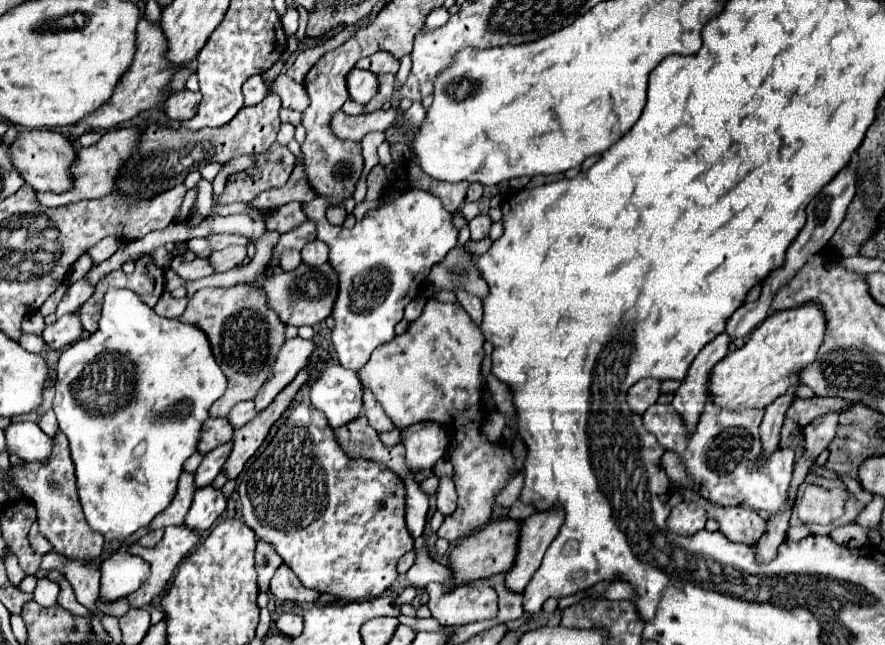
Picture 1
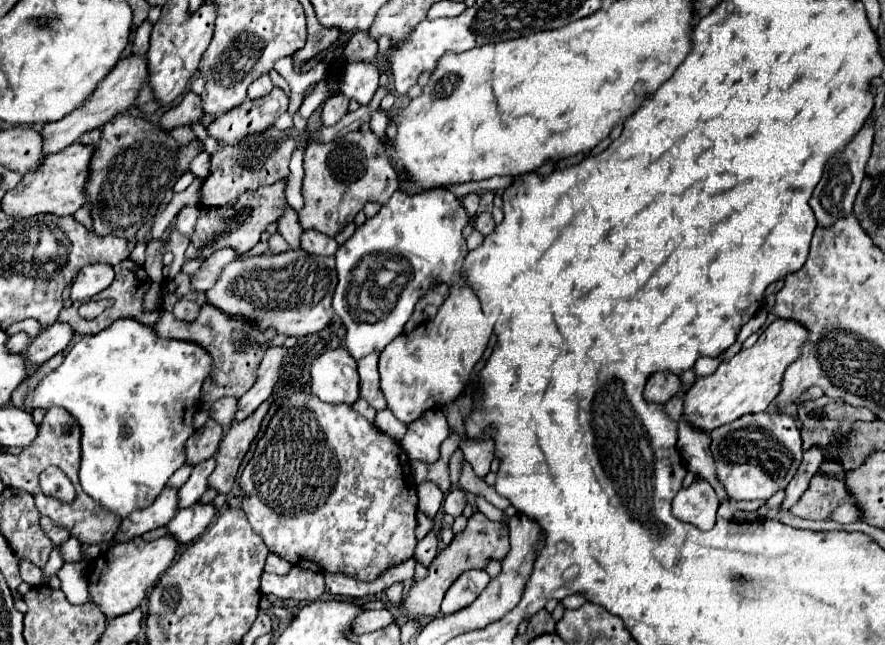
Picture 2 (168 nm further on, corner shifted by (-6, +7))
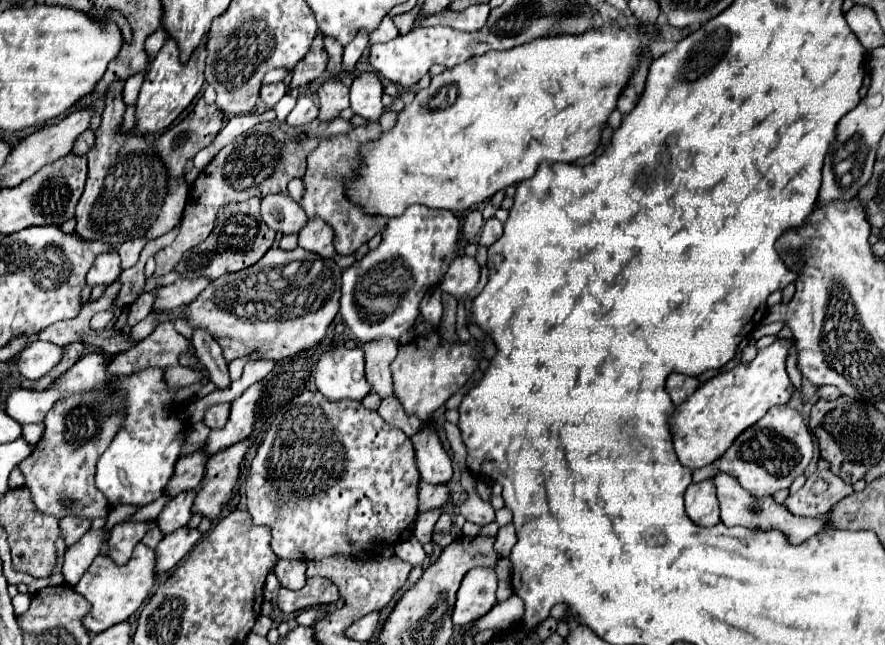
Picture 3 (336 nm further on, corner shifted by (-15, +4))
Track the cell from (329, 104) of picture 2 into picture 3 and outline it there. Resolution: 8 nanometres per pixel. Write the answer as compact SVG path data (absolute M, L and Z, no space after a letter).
M326 77L326 81L318 89L318 97L320 97L318 121L322 121L322 123L336 119L342 109L350 107L348 87L338 83L334 77Z

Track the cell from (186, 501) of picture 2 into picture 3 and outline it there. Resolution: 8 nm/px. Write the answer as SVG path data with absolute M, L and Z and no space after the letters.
M200 489L182 491L180 495L176 495L172 499L172 503L168 503L168 507L164 507L164 511L158 515L158 519L160 519L158 527L164 533L172 533L172 531L176 531L178 527L184 527L190 521L192 505L194 505L194 499L196 499L198 491Z

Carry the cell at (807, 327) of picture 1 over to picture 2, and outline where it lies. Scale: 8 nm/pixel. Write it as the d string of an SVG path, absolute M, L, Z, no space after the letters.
M777 318L759 334L759 340L751 348L743 348L731 360L721 362L711 376L697 378L695 384L683 396L683 418L689 426L711 432L723 424L729 424L745 414L765 412L775 396L781 392L781 380L785 368L799 356L801 344L807 340L807 330L793 322Z

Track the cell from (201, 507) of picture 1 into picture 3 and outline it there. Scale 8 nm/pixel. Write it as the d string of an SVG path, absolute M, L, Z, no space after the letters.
M188 525L180 527L174 533L168 533L156 547L158 573L164 573L174 565L178 565L200 539L202 539L202 533L198 529L190 529Z

